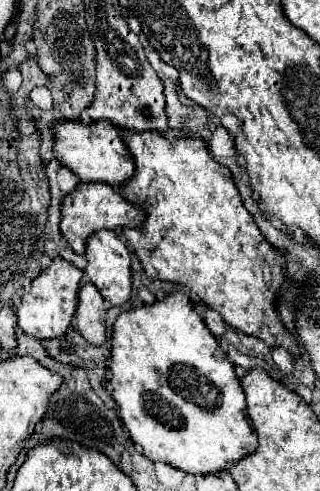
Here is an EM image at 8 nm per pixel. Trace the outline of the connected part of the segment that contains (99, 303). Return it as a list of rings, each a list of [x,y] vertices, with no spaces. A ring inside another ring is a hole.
[[[83,282],[79,288],[79,302],[75,310],[77,332],[91,344],[101,346],[105,342],[105,302],[91,282]]]

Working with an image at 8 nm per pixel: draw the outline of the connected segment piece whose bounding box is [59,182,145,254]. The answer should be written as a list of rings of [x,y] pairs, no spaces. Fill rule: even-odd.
[[[79,184],[65,200],[61,206],[61,224],[59,228],[63,230],[63,236],[67,238],[69,246],[73,248],[75,254],[83,254],[85,252],[85,240],[91,232],[107,228],[113,230],[117,226],[129,226],[129,228],[137,228],[143,224],[145,218],[145,210],[139,206],[133,206],[131,202],[127,202],[119,192],[115,192],[109,184]]]

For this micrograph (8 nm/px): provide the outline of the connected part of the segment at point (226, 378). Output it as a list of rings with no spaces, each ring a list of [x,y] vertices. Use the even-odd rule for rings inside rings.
[[[175,290],[175,292],[169,292],[163,300],[155,300],[153,304],[143,304],[141,308],[131,308],[127,312],[121,312],[113,324],[113,336],[111,336],[111,358],[109,358],[109,370],[111,370],[111,386],[113,386],[113,400],[117,402],[119,406],[119,416],[121,416],[121,422],[123,426],[129,430],[129,436],[133,440],[135,446],[141,448],[141,452],[151,460],[151,462],[165,462],[165,464],[171,464],[183,472],[189,472],[189,474],[211,474],[211,472],[217,472],[217,470],[223,470],[231,460],[239,460],[243,456],[247,456],[251,450],[255,450],[257,446],[257,434],[255,430],[251,428],[251,422],[247,418],[247,404],[245,404],[245,394],[243,394],[243,388],[235,376],[235,370],[233,370],[233,364],[229,362],[227,354],[219,348],[219,342],[217,338],[209,332],[209,328],[205,326],[203,318],[193,310],[191,306],[191,300]]]

